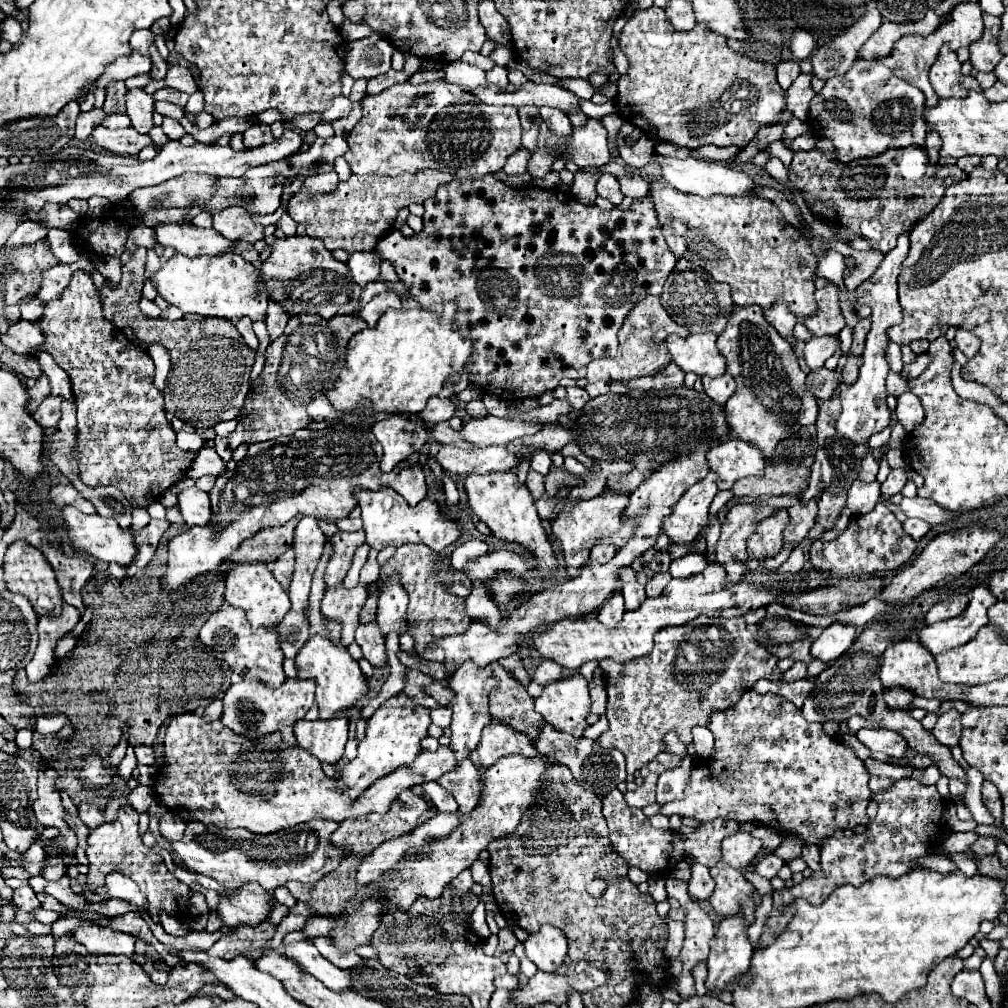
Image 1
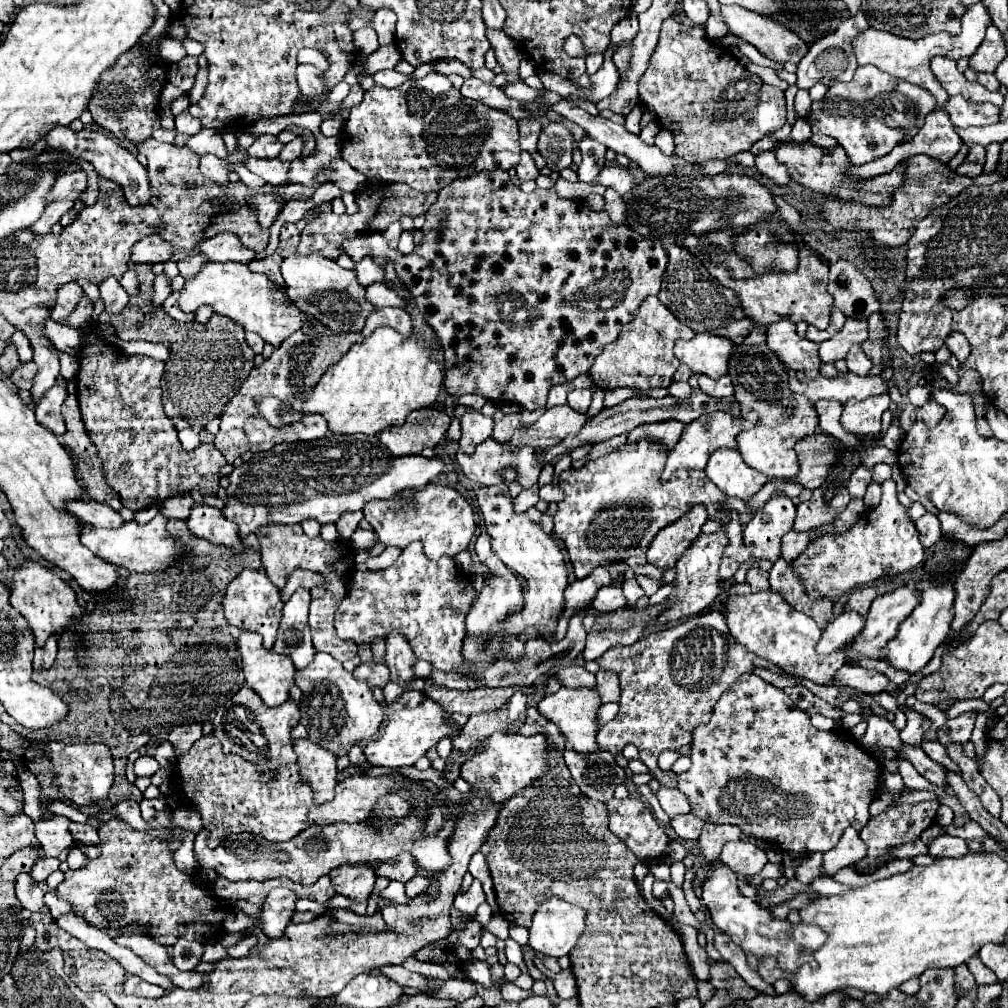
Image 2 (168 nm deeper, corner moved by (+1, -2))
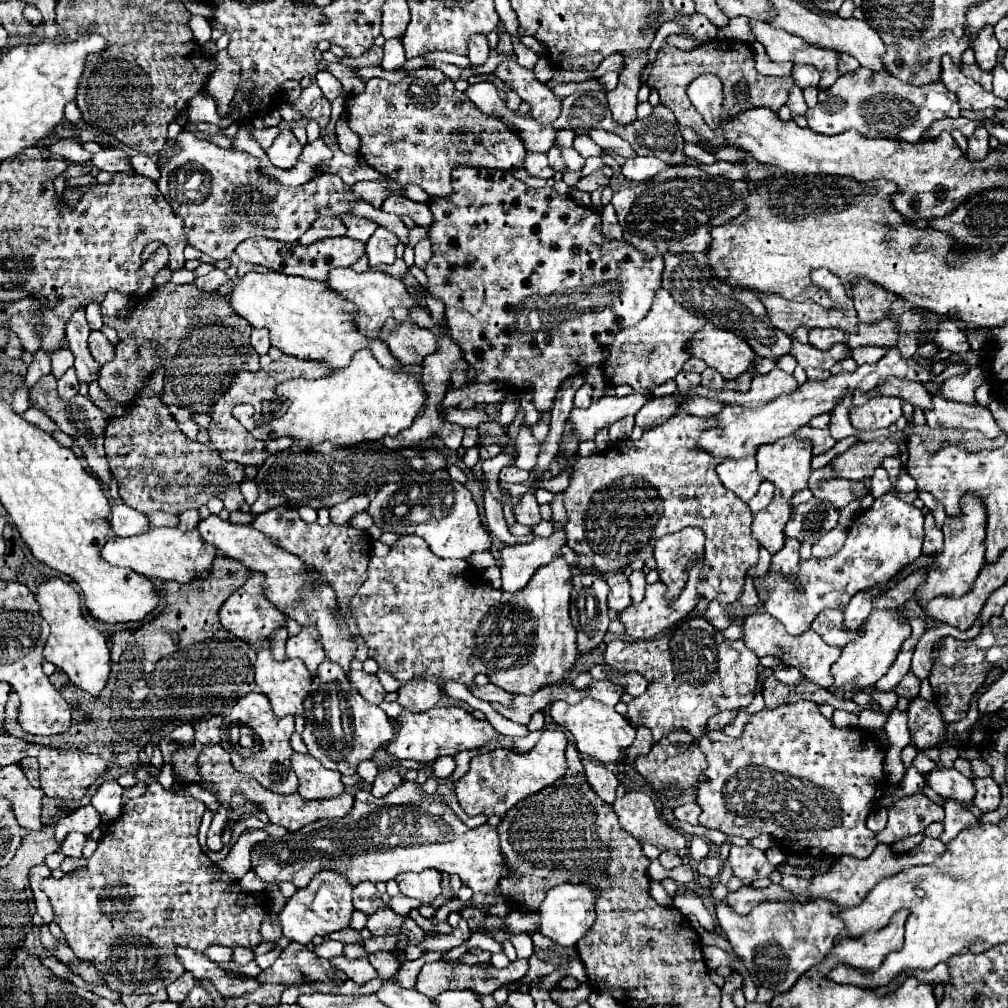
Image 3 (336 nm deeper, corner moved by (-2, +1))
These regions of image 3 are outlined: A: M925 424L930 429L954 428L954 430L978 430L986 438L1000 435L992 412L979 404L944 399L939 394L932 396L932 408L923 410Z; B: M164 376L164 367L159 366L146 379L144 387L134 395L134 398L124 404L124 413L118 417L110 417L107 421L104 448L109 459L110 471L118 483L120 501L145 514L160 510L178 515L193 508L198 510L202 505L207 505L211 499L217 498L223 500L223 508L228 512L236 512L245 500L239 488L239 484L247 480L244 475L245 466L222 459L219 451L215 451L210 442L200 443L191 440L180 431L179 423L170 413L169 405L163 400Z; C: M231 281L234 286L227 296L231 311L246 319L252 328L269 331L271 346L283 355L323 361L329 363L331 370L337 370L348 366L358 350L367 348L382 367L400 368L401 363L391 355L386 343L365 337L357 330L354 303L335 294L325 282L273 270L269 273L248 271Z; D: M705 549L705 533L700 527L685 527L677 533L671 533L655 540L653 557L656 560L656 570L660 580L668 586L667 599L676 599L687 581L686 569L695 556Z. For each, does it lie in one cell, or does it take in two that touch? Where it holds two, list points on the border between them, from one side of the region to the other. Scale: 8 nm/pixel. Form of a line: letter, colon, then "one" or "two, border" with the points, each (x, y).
A: one
B: one
C: one
D: one

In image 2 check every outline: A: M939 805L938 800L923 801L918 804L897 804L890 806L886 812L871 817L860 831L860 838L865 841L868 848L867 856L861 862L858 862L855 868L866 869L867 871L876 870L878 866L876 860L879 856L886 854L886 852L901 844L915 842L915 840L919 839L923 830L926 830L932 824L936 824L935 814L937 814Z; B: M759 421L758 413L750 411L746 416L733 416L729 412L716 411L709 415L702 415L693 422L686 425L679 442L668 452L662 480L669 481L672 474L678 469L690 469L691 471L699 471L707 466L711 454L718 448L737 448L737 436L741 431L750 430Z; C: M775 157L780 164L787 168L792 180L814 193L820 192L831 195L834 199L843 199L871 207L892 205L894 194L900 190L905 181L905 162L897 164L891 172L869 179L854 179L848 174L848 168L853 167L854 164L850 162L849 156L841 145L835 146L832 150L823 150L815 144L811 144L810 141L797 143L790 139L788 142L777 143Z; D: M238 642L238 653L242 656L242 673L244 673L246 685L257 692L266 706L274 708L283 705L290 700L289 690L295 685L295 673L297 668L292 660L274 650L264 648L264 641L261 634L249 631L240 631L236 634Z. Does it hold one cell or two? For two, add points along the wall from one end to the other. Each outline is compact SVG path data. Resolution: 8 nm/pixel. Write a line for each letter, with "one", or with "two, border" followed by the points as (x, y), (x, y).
A: one
B: one
C: one
D: one

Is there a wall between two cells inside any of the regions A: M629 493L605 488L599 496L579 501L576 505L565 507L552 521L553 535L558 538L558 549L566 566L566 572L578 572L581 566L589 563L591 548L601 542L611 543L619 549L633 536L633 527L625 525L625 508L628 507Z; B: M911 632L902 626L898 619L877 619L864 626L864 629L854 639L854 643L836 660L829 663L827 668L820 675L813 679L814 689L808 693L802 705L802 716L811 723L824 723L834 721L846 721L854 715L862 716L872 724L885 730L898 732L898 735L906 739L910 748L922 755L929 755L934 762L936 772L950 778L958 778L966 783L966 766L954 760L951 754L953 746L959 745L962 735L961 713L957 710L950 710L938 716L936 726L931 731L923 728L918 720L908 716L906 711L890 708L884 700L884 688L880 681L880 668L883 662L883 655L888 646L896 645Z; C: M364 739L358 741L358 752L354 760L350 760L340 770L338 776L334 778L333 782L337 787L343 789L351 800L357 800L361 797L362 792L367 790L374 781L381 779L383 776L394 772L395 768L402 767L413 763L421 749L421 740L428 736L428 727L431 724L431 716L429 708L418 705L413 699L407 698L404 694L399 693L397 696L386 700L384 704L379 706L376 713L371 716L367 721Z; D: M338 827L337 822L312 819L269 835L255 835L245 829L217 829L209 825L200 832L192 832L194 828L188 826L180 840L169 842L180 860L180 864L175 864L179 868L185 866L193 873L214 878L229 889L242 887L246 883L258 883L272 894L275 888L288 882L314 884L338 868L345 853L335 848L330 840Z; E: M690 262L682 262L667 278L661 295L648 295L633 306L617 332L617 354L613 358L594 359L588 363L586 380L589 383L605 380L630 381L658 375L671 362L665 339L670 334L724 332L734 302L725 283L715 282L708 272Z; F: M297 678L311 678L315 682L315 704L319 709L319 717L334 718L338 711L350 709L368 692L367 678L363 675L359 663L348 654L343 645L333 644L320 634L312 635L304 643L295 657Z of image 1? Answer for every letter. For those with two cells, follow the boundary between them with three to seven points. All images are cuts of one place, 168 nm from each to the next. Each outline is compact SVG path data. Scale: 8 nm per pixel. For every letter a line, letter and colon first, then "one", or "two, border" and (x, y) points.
A: one
B: two, border (931, 731), (930, 734), (936, 740), (951, 748)
C: one
D: one
E: two, border (659, 295), (659, 300), (665, 311), (689, 332)
F: one

